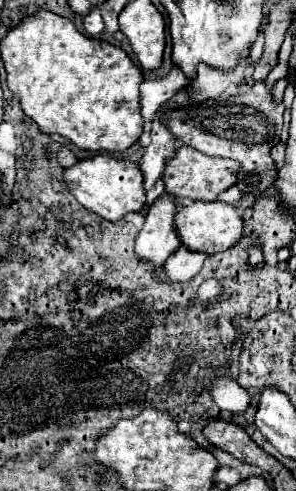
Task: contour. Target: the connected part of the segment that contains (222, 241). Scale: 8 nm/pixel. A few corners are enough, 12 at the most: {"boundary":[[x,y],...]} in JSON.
{"boundary":[[193,202],[175,214],[187,250],[215,254],[243,236],[225,202]]}

